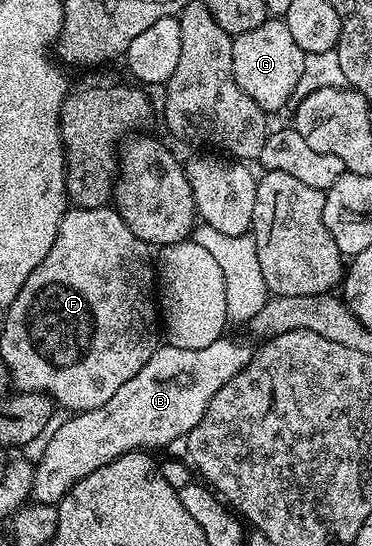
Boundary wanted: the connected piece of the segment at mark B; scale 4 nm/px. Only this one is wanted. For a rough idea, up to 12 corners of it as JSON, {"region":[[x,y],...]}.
{"region":[[160,345],[49,432],[30,499],[56,505],[129,451],[166,449],[252,347]]}

